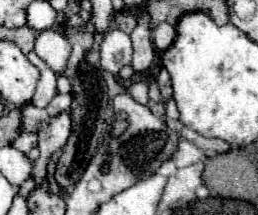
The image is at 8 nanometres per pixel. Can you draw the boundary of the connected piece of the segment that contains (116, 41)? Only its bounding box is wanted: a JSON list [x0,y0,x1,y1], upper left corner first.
[100,28,132,74]

